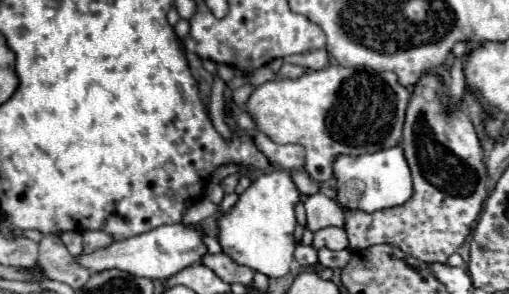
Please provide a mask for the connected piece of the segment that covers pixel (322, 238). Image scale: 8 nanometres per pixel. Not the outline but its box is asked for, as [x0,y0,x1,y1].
[312,227,348,251]

